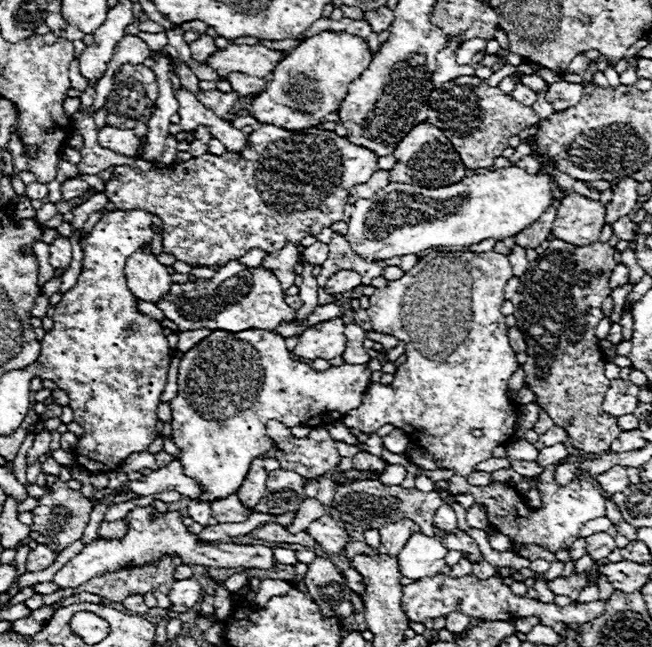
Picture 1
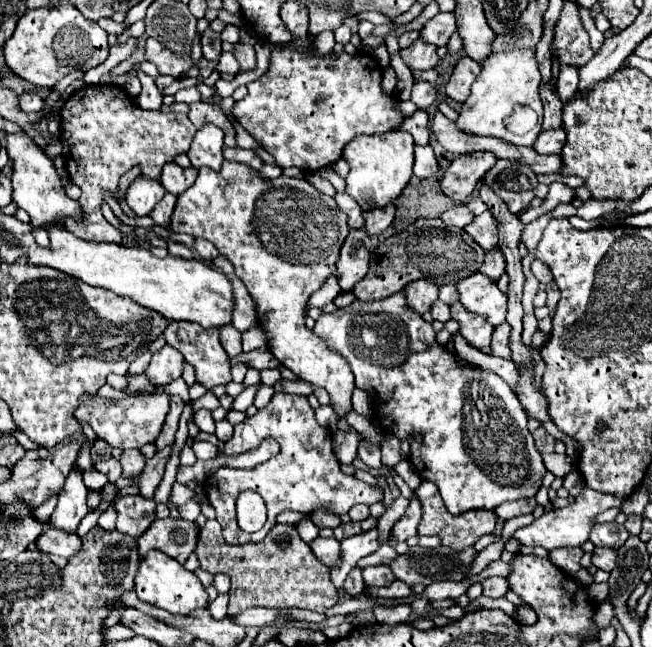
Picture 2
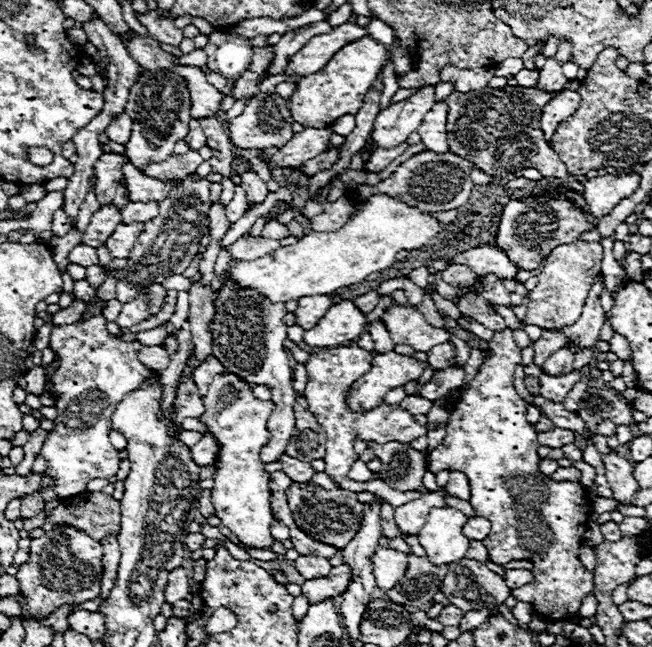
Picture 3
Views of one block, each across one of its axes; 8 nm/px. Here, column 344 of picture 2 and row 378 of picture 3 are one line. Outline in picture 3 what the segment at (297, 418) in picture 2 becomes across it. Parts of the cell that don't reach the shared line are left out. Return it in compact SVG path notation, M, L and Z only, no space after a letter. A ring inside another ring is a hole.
M506 328L502 332L494 332L494 338L488 342L492 348L492 356L484 360L480 372L470 382L462 402L454 406L454 412L446 424L446 438L444 442L430 454L428 470L460 470L468 476L472 484L472 498L470 504L478 512L490 520L492 530L482 540L488 552L488 558L494 564L506 564L510 560L530 560L534 564L534 584L512 590L516 602L532 604L536 614L542 614L546 620L566 620L578 614L582 600L594 592L592 572L582 566L578 560L578 550L582 546L582 538L586 532L586 522L590 516L590 500L586 488L576 482L554 482L550 476L544 476L538 468L538 438L532 424L526 420L526 402L514 390L514 368L520 364L520 348L512 338L512 330Z

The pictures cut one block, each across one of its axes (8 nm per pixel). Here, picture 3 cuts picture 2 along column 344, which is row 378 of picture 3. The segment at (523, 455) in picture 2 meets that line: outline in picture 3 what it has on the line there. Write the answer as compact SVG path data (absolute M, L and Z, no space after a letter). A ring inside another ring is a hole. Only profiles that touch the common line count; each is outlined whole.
M352 344L352 346L344 346L344 348L328 348L324 352L318 354L310 354L308 362L306 362L306 370L308 370L308 382L304 388L304 396L308 400L310 412L316 416L316 420L320 422L320 426L324 428L326 434L326 472L328 476L334 476L334 480L338 482L338 488L346 488L352 492L367 491L374 495L384 498L394 508L406 502L419 498L422 493L418 491L410 491L406 493L399 492L390 488L382 479L374 479L366 482L354 482L348 478L348 470L356 460L354 454L354 436L362 438L366 444L386 444L386 442L412 442L418 436L426 434L426 428L422 428L414 416L400 408L398 404L386 404L380 402L376 408L366 410L366 412L352 412L346 404L346 398L350 394L352 384L366 374L372 368L372 354L366 352L364 348Z

